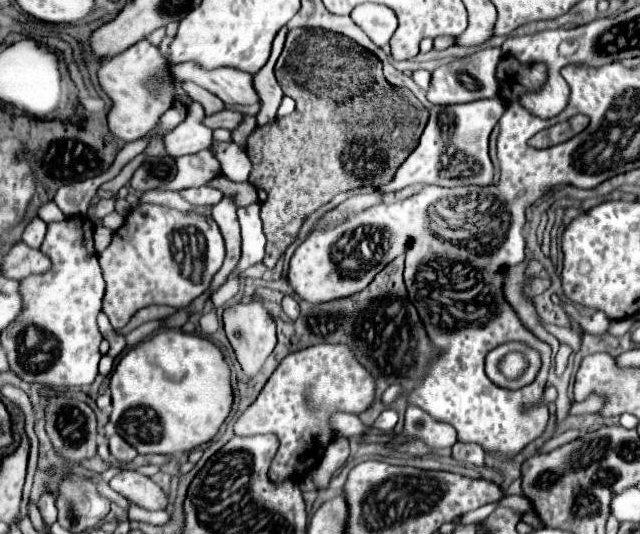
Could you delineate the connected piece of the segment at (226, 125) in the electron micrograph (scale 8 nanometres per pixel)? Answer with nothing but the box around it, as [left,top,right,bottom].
[203,109,243,131]

